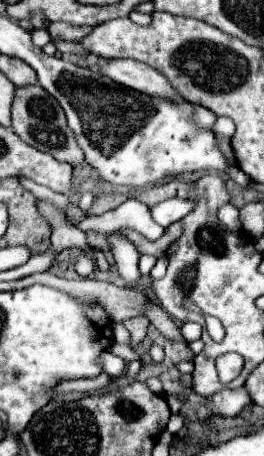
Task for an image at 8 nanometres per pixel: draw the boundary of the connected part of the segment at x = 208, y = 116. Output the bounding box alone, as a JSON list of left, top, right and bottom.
[194,105,216,129]

